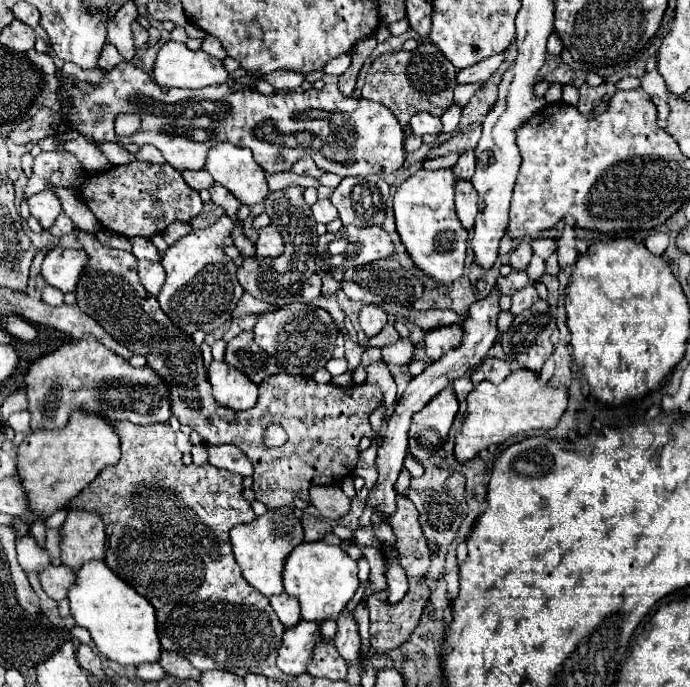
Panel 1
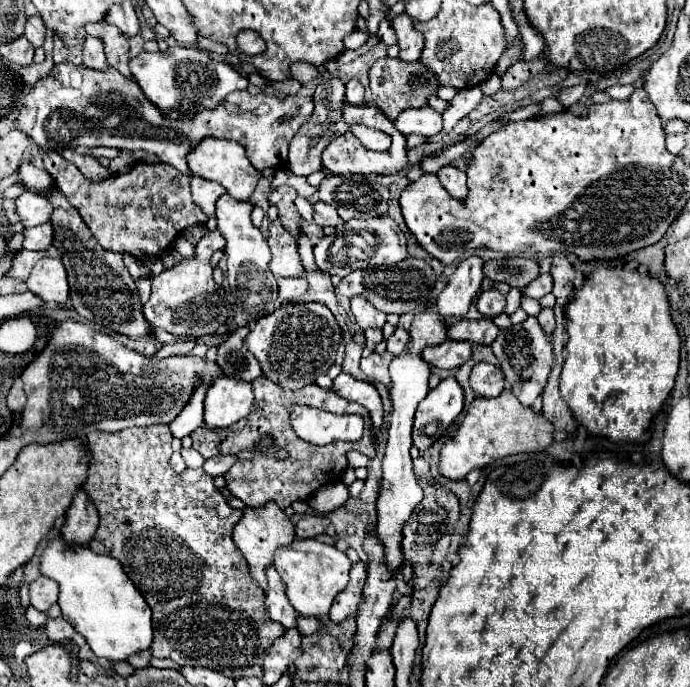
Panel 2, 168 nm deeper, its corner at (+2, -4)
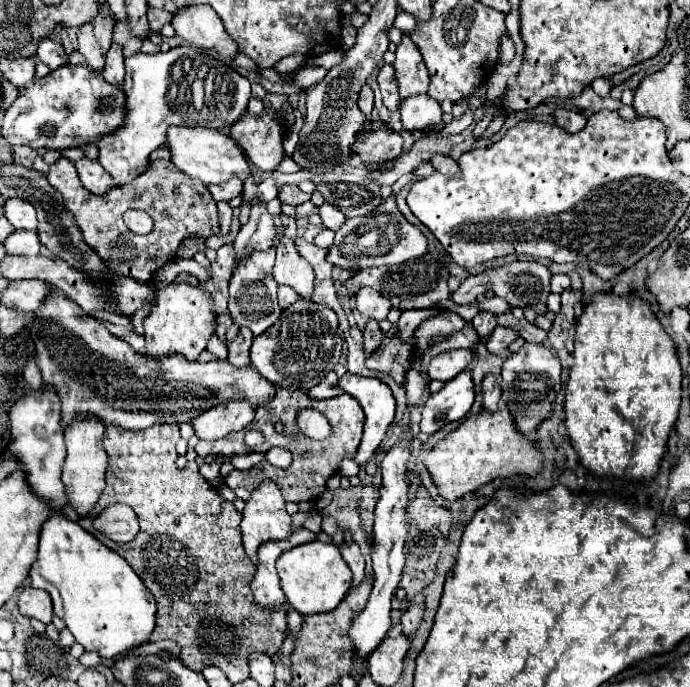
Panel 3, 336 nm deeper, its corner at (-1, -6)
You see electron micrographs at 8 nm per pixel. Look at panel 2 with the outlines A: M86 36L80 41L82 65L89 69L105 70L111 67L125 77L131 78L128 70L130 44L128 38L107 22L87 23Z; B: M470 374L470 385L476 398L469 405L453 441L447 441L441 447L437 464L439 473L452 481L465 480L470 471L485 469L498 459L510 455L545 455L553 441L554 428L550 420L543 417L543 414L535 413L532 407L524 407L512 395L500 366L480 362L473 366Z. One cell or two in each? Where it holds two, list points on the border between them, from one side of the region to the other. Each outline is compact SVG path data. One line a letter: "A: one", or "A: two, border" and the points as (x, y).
A: two, border (86, 35), (96, 36), (101, 41), (108, 66)
B: two, border (507, 387), (497, 397), (476, 397)

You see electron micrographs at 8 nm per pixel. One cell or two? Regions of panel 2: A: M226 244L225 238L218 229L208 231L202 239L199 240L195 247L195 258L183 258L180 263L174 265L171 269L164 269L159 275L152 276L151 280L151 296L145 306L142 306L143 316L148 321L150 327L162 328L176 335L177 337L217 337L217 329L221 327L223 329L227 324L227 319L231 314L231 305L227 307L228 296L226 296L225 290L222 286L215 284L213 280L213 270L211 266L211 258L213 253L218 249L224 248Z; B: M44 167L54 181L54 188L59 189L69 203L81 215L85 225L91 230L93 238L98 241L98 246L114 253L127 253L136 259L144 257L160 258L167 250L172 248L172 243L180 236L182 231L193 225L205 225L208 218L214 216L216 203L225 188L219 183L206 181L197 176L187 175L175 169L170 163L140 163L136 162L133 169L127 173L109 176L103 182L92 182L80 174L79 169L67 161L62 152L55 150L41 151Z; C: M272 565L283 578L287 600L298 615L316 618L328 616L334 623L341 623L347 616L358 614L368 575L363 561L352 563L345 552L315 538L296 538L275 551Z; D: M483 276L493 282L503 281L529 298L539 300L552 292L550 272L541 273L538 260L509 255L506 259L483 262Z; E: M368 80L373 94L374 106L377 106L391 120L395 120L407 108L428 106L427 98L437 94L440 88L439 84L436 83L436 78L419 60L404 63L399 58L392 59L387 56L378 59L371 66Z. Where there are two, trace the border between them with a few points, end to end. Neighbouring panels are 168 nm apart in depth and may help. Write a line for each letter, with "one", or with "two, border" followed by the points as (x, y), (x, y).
A: one
B: two, border (192, 176), (189, 184), (192, 198), (208, 217)
C: two, border (352, 563), (346, 585), (332, 600), (328, 615)
D: two, border (541, 273), (531, 283), (523, 292)
E: one

